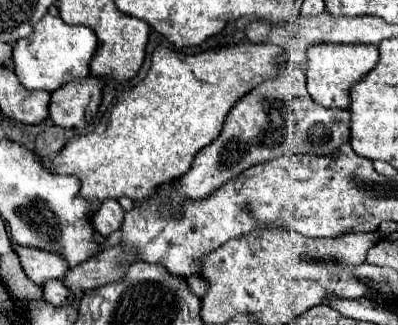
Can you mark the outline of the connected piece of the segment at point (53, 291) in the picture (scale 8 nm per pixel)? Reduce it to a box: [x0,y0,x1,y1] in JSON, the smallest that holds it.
[42,279,74,305]

